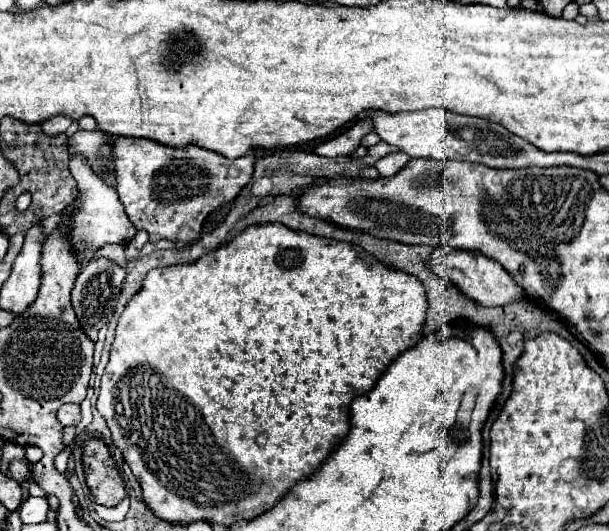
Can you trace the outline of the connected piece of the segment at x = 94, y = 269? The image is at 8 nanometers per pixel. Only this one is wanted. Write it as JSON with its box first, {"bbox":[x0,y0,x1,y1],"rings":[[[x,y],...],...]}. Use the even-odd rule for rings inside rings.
{"bbox":[71,257,127,341],"rings":[[[95,257],[93,261],[89,261],[89,265],[85,265],[75,281],[75,287],[73,287],[73,293],[71,293],[71,301],[73,301],[73,309],[77,313],[77,319],[83,327],[83,331],[93,339],[97,341],[97,329],[101,327],[101,321],[107,323],[109,321],[109,315],[113,313],[113,307],[115,307],[115,301],[121,293],[121,285],[125,281],[125,273],[127,269],[117,265],[115,261],[107,259],[107,257]]]}

